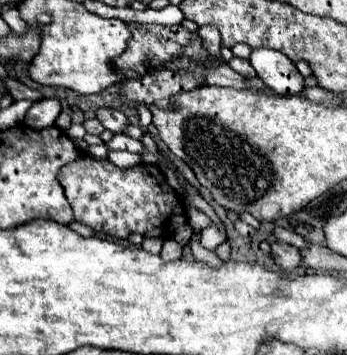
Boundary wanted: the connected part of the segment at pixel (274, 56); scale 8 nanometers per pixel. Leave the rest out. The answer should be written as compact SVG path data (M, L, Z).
M254 49L250 63L256 69L256 75L278 95L296 95L304 89L304 77L296 65L274 49Z

